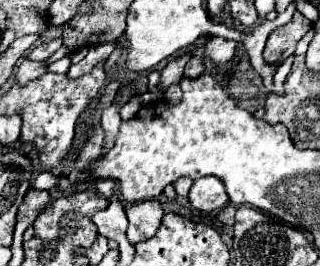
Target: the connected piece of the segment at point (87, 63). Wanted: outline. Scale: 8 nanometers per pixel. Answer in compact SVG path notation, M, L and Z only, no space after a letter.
M105 42L105 44L95 44L95 46L91 46L91 48L89 48L89 54L87 54L79 64L71 66L67 74L69 74L71 78L77 78L77 76L83 76L83 74L91 72L99 62L105 62L105 60L109 58L109 54L113 52L113 48L115 48L113 42Z

